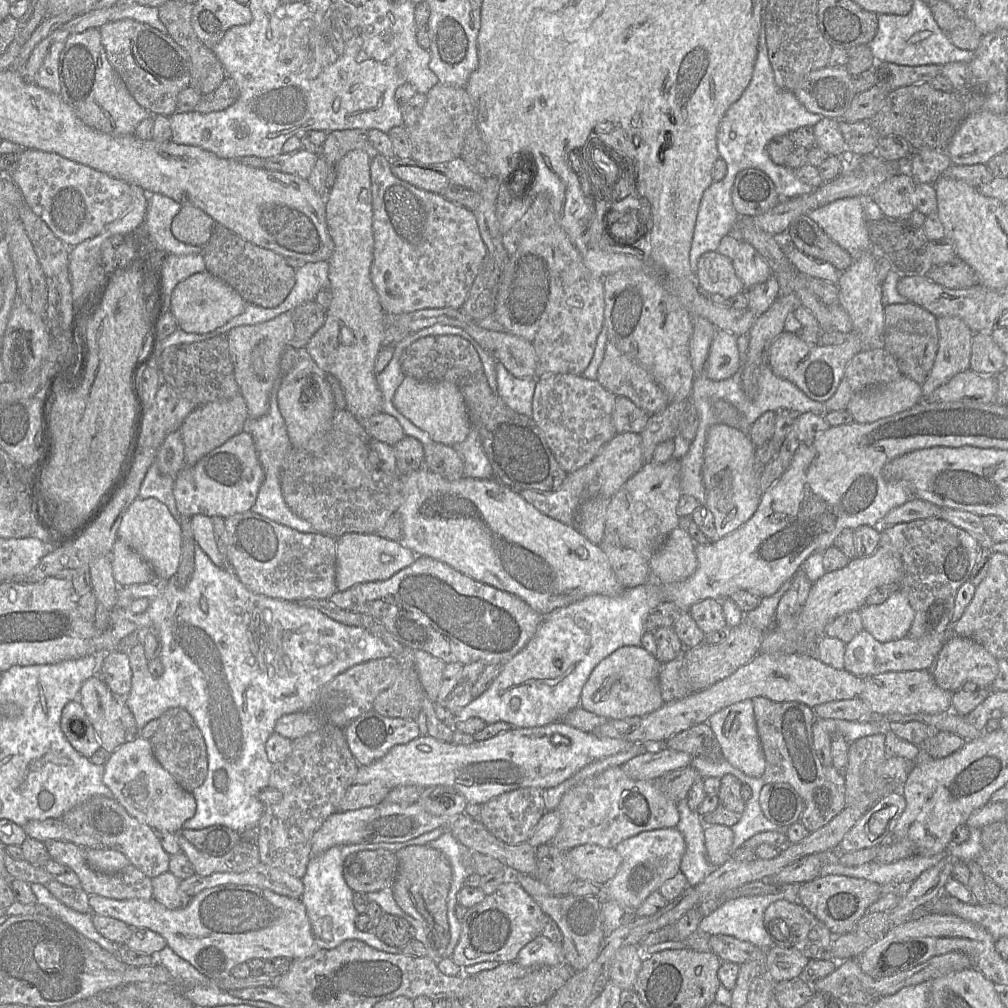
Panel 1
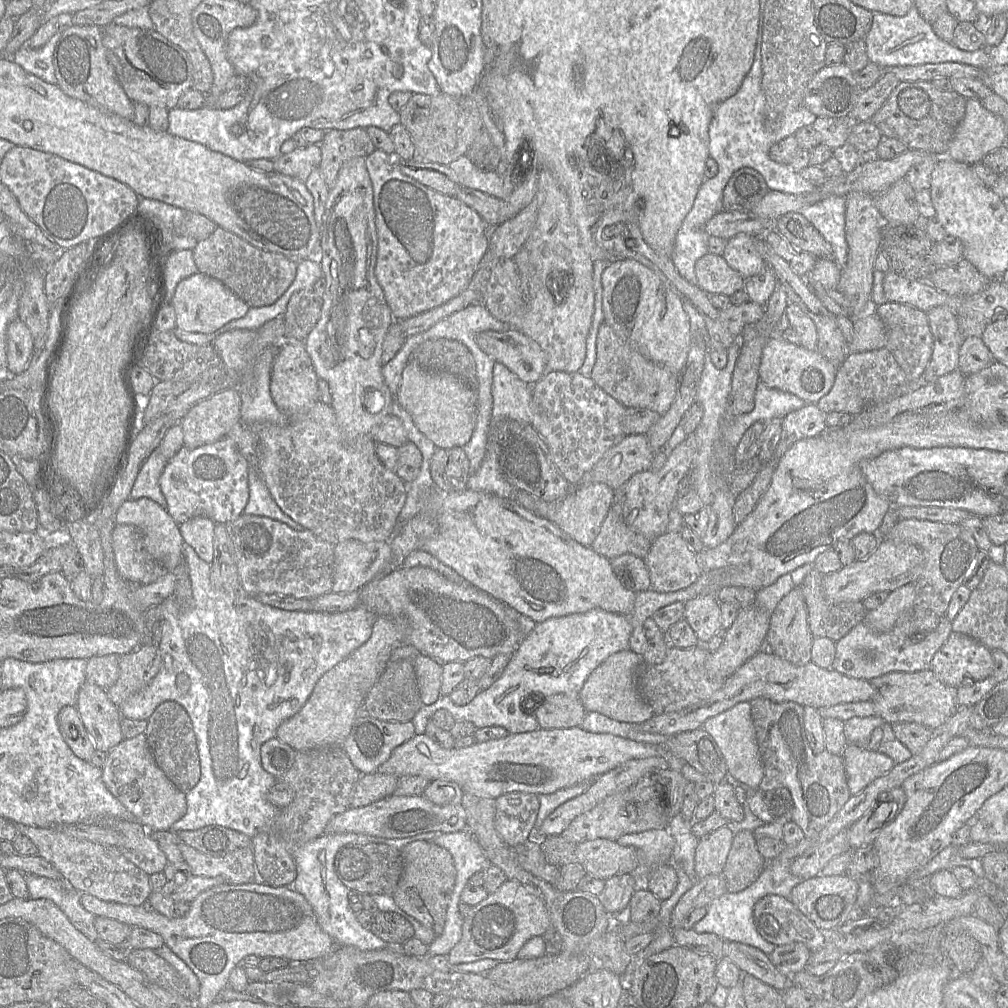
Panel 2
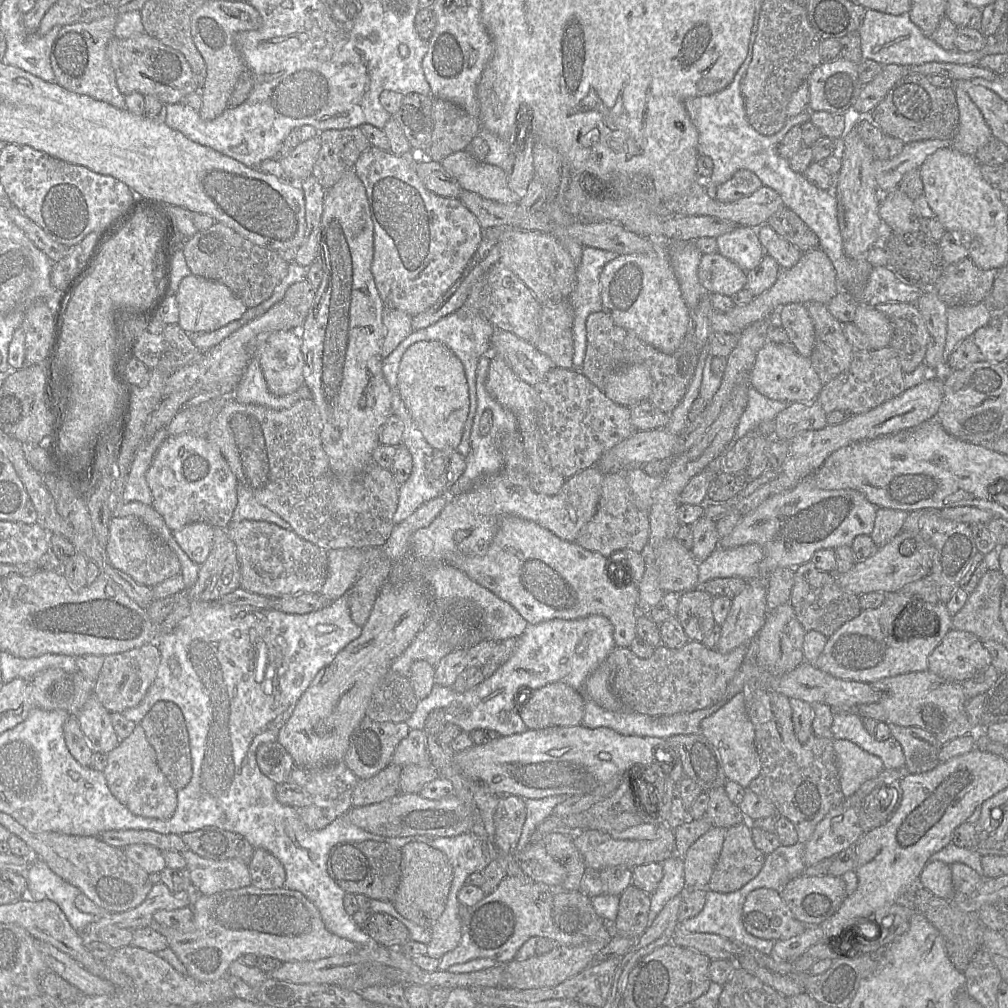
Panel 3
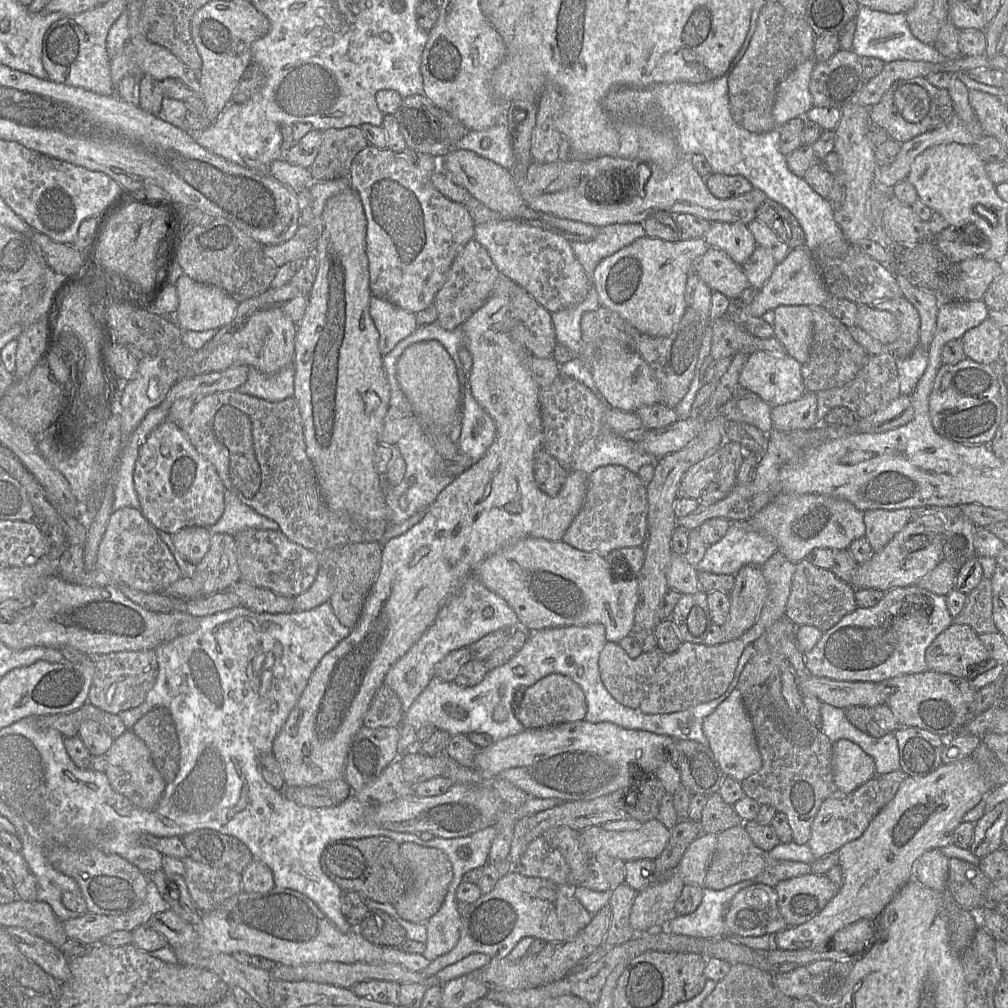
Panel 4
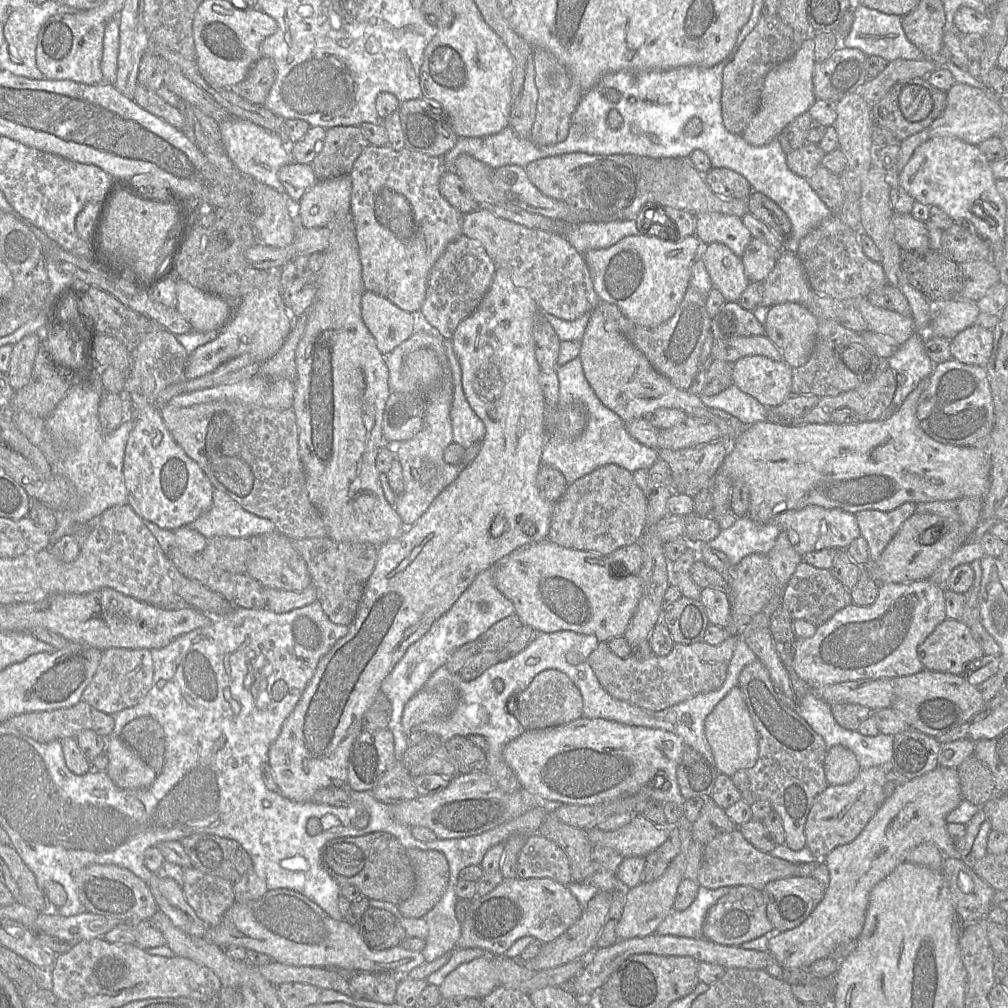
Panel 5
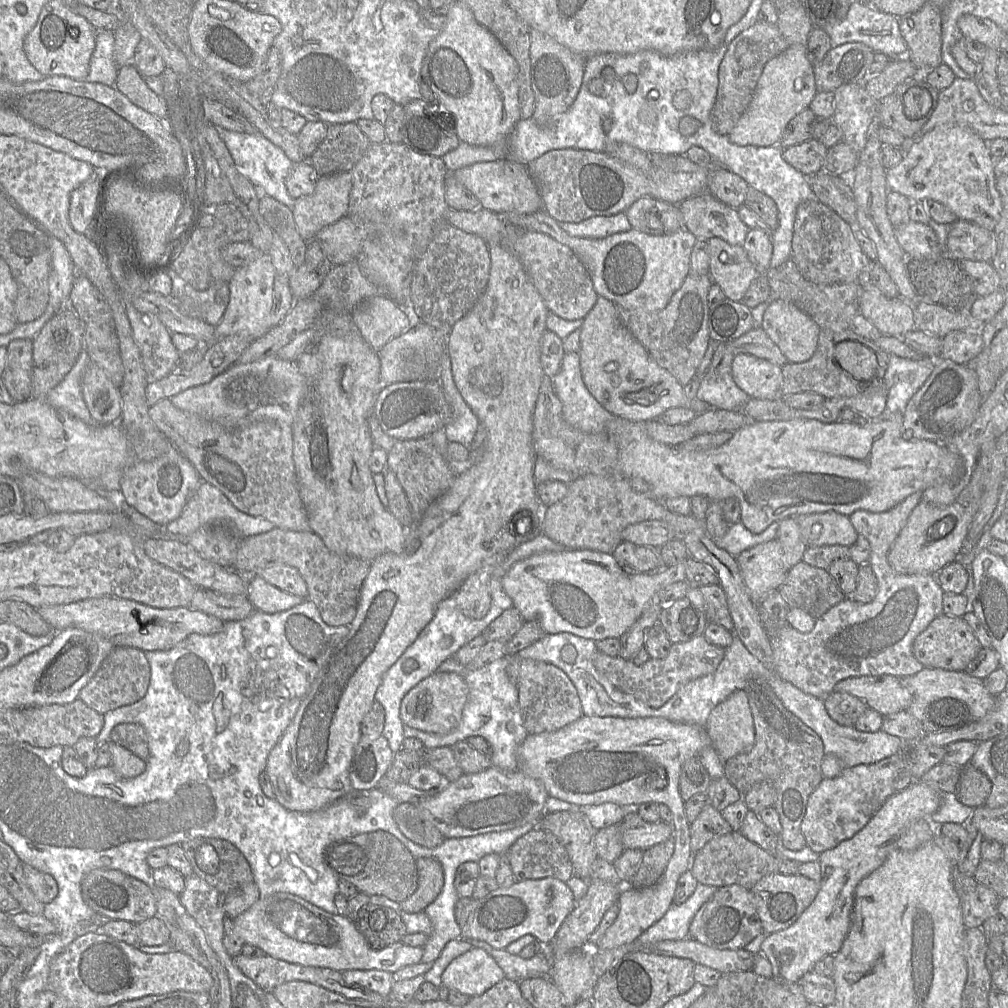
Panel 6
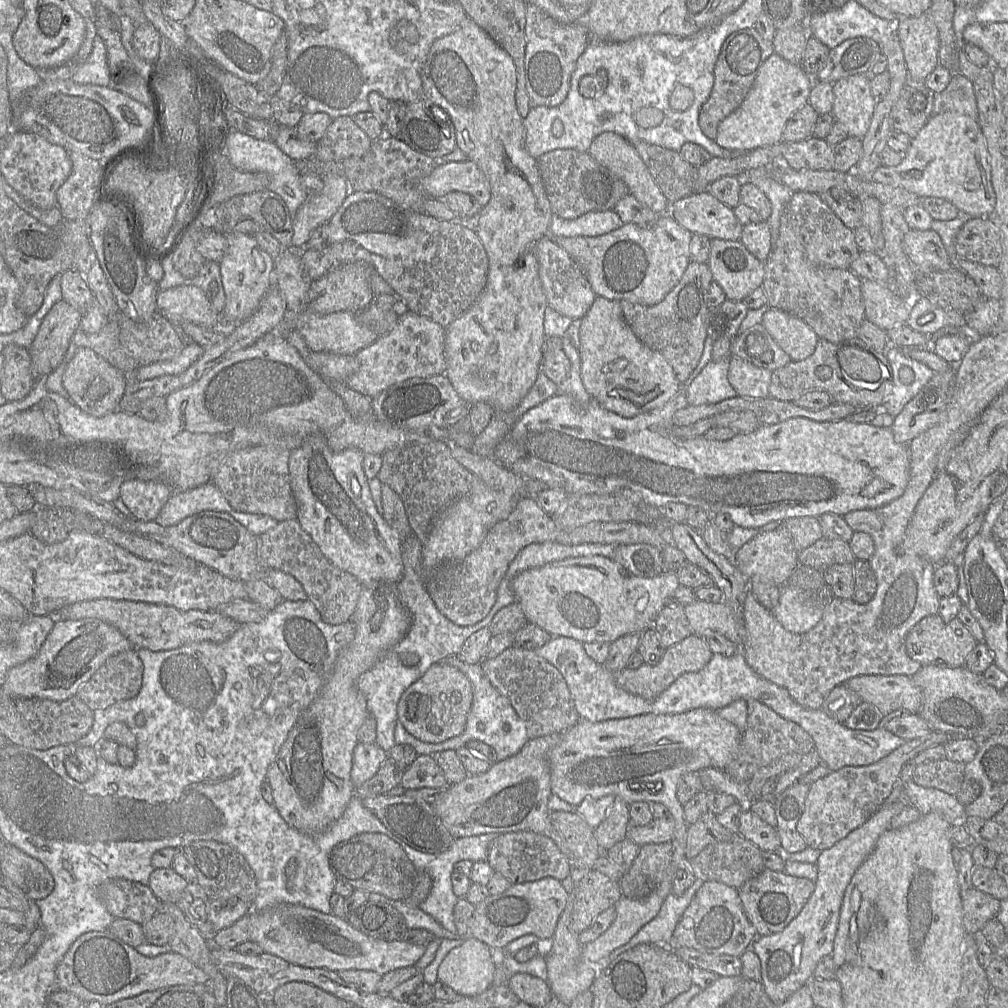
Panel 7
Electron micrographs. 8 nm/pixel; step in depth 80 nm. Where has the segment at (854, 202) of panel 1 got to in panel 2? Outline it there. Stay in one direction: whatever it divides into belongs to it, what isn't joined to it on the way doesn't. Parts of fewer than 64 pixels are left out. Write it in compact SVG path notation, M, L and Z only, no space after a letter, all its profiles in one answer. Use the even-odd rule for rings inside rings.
M830 196L803 208L800 212L831 245L833 261L842 269L847 262L848 244L845 236L846 197Z

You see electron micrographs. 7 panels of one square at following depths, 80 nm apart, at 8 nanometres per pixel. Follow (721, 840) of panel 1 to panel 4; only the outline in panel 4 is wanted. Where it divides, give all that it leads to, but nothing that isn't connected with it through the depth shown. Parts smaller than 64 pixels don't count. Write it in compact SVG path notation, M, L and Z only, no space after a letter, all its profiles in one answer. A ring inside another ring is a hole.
M701 833L683 854L677 872L684 884L703 887L711 858L717 846L718 834Z

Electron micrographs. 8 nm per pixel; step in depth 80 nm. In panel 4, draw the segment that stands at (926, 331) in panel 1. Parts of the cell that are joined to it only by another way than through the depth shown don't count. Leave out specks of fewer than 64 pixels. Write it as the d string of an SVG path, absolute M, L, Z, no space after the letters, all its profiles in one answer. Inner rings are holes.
M903 296L876 302L873 304L873 307L877 310L892 313L898 322L898 337L895 342L886 346L887 349L889 349L896 358L906 358L910 356L919 345L920 317L916 308Z

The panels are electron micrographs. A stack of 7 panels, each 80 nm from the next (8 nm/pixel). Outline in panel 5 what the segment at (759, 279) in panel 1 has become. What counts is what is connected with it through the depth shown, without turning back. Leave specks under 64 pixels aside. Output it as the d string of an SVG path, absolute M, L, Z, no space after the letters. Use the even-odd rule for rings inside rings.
M700 213L695 215L695 236L703 245L713 242L722 243L736 256L742 258L753 237L741 218L721 213Z

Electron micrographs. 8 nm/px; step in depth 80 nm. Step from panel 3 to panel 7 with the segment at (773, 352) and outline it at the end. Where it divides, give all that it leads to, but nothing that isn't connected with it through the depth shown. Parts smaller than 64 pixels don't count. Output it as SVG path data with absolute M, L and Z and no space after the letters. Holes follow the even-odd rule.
M737 356L730 357L728 380L740 397L767 398L772 372Z

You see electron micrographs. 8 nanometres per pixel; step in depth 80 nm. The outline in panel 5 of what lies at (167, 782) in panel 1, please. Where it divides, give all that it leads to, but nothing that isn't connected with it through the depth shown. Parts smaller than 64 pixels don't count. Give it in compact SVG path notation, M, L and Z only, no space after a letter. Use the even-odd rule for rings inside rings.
M107 737L107 774L112 782L122 789L146 789L157 777L157 773L121 738Z

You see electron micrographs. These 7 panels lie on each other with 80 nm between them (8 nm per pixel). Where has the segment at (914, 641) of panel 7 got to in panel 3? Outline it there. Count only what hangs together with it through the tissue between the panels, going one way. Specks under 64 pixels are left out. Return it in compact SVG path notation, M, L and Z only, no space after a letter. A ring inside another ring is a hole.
M951 629L928 657L928 670L960 682L991 665L991 655L974 634Z

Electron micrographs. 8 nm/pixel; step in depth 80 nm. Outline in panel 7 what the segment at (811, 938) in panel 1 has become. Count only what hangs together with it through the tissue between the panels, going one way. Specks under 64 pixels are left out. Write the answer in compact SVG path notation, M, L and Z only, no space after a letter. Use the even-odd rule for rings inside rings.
M716 881L704 882L677 924L667 947L692 948L709 954L741 956L758 934L746 916L737 888Z

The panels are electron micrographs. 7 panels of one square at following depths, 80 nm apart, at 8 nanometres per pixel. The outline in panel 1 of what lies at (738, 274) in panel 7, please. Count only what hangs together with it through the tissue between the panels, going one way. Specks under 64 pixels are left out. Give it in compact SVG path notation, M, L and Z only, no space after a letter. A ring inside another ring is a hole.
M717 251L701 255L696 270L697 285L707 295L720 294L730 298L744 291L741 280L737 277L732 259Z

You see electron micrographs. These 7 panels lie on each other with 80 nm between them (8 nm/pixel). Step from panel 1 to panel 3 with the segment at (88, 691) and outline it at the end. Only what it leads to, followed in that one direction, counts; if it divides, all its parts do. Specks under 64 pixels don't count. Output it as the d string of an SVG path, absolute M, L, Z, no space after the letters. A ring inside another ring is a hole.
M92 694L77 719L94 753L108 754L120 742L111 722L110 712Z

